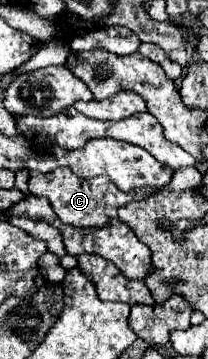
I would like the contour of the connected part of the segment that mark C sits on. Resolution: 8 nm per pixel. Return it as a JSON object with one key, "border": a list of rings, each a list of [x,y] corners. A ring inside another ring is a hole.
{"border":[[[67,167],[53,169],[49,173],[31,171],[27,185],[29,185],[29,191],[33,195],[49,199],[53,211],[57,213],[57,217],[63,223],[79,225],[79,227],[103,227],[103,225],[109,225],[111,219],[117,219],[117,209],[121,205],[125,205],[125,203],[129,203],[133,199],[145,199],[151,193],[151,189],[137,189],[133,193],[123,193],[123,191],[117,189],[117,185],[113,185],[113,181],[109,181],[109,177],[79,179]]]}

